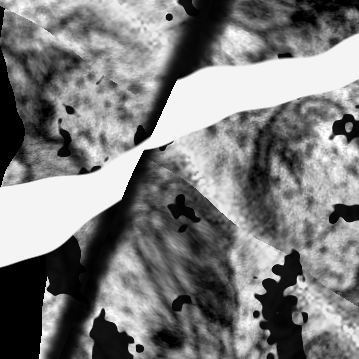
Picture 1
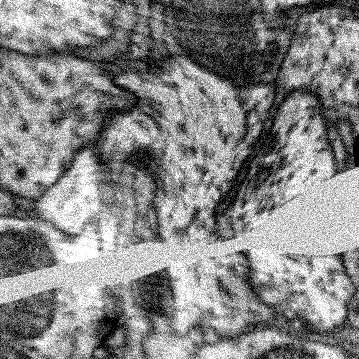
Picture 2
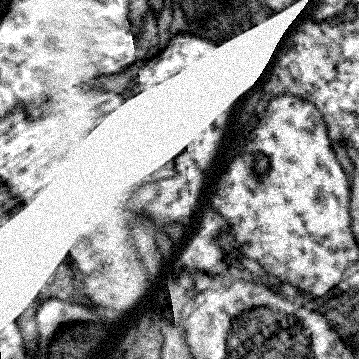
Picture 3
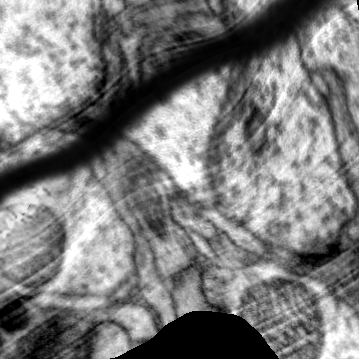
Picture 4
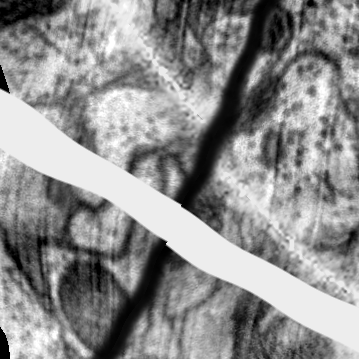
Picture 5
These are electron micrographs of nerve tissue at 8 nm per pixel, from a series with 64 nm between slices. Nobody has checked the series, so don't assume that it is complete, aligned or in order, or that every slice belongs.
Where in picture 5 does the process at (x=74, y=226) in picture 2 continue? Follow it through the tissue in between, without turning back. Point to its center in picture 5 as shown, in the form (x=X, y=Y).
(x=107, y=231)

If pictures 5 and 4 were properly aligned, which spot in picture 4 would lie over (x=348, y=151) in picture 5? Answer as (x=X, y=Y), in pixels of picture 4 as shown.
(x=328, y=143)

